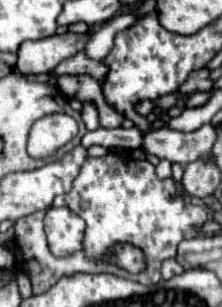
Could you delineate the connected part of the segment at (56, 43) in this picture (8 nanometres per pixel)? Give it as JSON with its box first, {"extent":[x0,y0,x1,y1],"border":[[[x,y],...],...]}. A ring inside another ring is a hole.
{"extent":[17,32,91,76],"border":[[[65,32],[43,40],[35,40],[35,42],[27,40],[21,44],[17,52],[19,56],[17,70],[29,76],[51,72],[53,68],[57,68],[59,62],[75,56],[77,52],[83,52],[89,38],[91,38],[89,32],[83,32],[83,34]]]}

